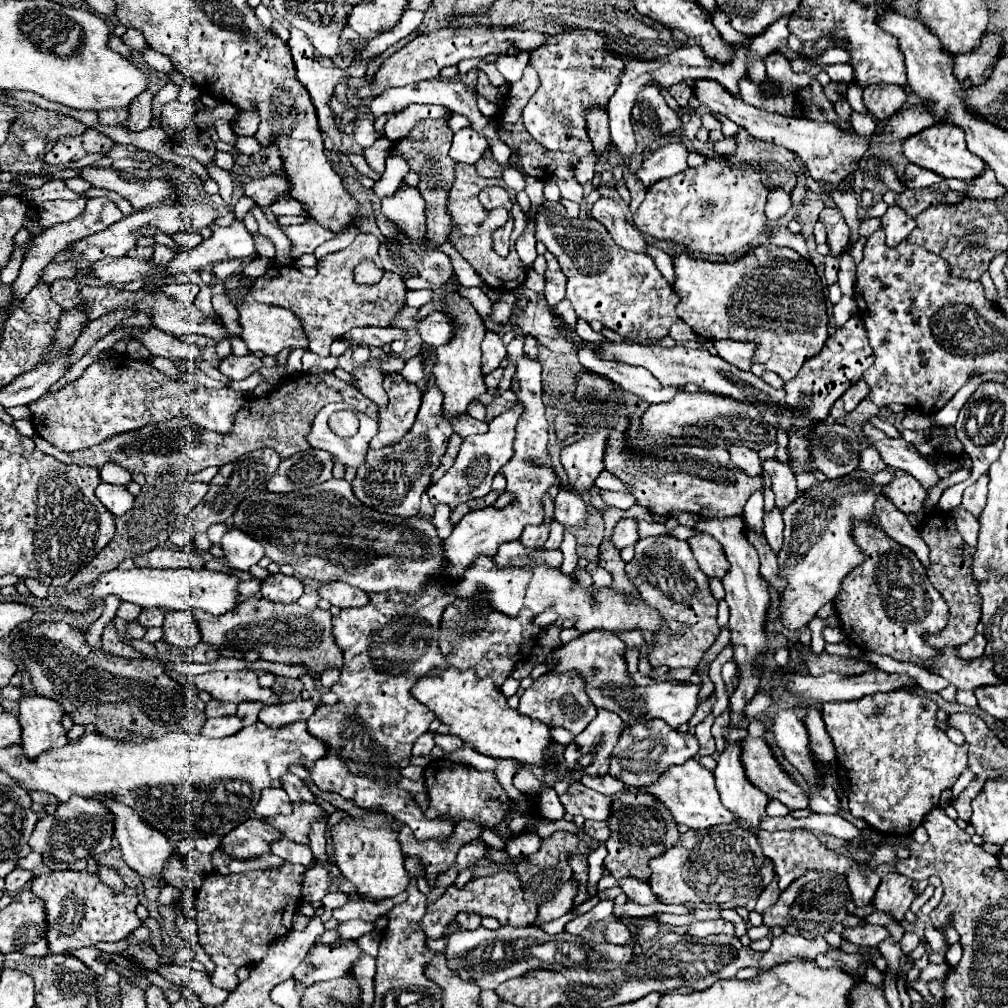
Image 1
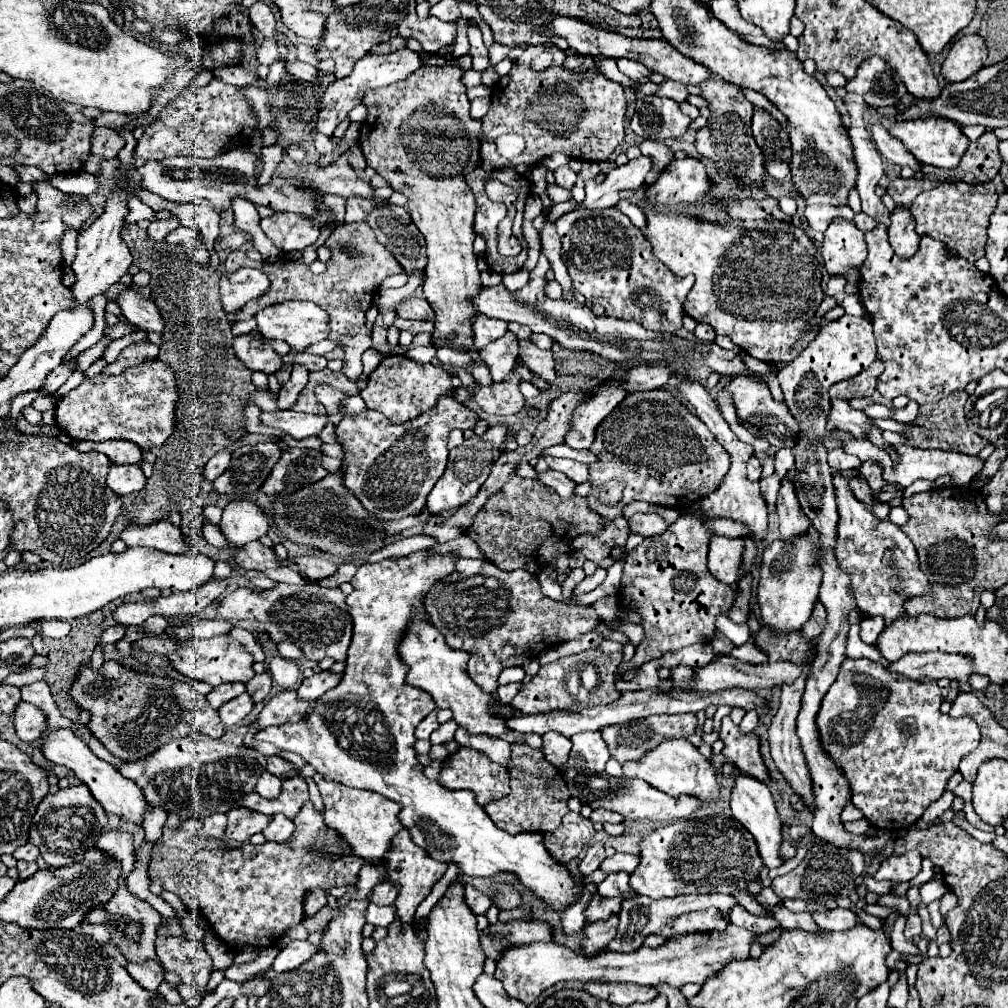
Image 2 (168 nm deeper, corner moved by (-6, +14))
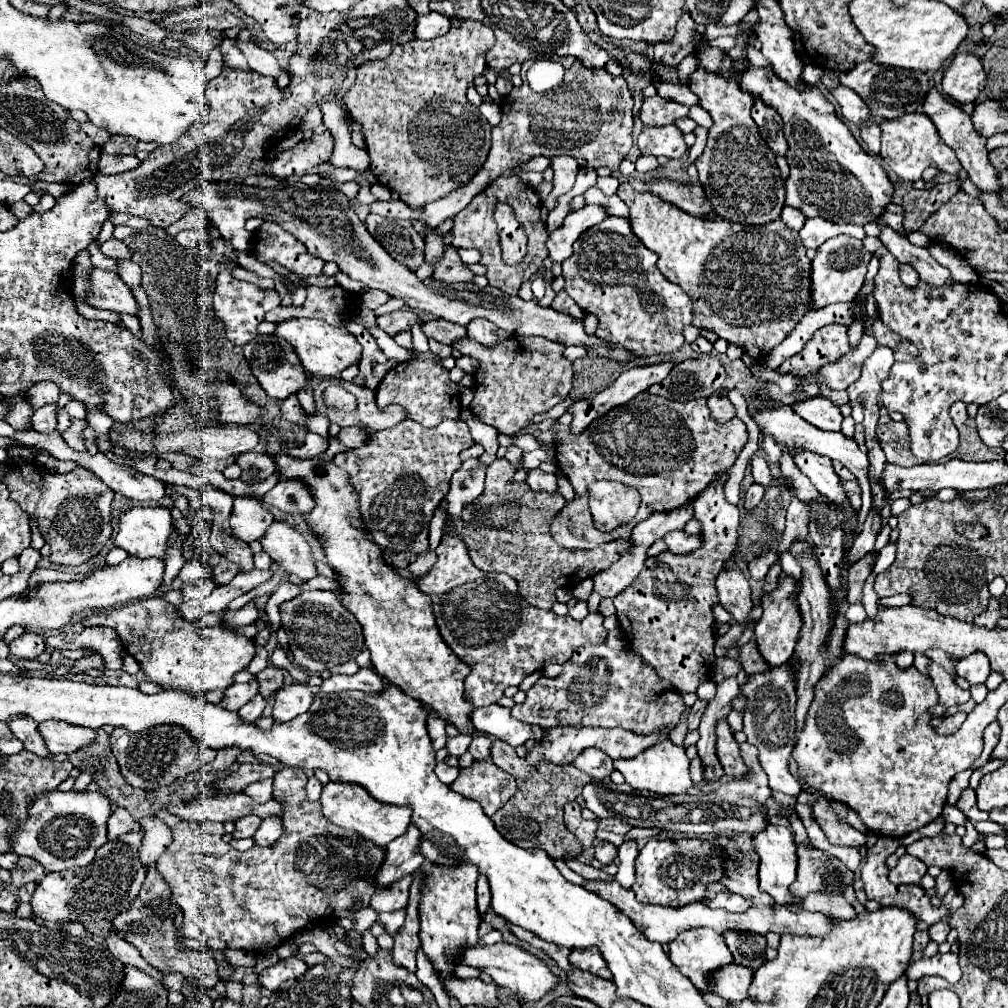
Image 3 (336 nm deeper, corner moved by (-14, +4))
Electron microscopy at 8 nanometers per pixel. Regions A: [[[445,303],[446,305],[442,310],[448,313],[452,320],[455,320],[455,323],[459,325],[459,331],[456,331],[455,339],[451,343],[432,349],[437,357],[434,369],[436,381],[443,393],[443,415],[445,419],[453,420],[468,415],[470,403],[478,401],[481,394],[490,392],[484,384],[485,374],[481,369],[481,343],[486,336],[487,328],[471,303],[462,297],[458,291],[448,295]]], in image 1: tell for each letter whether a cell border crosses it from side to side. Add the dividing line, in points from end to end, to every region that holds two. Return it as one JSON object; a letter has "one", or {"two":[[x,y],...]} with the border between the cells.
{"A":"one"}

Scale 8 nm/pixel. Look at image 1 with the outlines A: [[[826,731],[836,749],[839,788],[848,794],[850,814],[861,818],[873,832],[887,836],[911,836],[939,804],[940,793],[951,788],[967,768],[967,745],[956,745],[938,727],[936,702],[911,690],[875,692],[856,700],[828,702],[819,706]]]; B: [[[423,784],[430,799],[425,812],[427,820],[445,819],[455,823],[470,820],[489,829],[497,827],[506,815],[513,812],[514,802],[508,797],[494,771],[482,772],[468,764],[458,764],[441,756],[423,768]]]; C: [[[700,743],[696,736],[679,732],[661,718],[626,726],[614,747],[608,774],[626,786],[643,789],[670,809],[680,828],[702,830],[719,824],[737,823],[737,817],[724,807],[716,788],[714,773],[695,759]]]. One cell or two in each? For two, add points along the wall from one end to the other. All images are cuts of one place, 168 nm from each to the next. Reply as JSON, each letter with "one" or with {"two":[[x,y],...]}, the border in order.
{"A":"one","B":"one","C":{"two":[[694,758],[690,757],[681,763],[671,766],[655,782],[650,783],[643,789]]}}

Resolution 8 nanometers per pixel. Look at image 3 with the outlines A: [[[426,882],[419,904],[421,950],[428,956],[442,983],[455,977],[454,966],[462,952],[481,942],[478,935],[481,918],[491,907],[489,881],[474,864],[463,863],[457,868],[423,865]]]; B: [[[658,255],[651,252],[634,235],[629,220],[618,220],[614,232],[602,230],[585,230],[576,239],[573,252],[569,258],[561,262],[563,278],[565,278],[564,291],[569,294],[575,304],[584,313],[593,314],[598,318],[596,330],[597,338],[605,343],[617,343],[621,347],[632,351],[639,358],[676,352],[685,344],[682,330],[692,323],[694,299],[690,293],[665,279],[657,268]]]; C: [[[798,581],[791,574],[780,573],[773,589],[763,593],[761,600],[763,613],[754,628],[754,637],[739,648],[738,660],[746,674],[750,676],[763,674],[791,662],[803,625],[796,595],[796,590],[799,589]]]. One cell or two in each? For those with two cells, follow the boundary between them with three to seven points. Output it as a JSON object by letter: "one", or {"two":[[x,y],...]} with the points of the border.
{"A":{"two":[[479,875],[476,879],[476,906],[477,912],[481,917]]},"B":"one","C":{"two":[[754,636],[754,642],[759,654],[771,668]]}}

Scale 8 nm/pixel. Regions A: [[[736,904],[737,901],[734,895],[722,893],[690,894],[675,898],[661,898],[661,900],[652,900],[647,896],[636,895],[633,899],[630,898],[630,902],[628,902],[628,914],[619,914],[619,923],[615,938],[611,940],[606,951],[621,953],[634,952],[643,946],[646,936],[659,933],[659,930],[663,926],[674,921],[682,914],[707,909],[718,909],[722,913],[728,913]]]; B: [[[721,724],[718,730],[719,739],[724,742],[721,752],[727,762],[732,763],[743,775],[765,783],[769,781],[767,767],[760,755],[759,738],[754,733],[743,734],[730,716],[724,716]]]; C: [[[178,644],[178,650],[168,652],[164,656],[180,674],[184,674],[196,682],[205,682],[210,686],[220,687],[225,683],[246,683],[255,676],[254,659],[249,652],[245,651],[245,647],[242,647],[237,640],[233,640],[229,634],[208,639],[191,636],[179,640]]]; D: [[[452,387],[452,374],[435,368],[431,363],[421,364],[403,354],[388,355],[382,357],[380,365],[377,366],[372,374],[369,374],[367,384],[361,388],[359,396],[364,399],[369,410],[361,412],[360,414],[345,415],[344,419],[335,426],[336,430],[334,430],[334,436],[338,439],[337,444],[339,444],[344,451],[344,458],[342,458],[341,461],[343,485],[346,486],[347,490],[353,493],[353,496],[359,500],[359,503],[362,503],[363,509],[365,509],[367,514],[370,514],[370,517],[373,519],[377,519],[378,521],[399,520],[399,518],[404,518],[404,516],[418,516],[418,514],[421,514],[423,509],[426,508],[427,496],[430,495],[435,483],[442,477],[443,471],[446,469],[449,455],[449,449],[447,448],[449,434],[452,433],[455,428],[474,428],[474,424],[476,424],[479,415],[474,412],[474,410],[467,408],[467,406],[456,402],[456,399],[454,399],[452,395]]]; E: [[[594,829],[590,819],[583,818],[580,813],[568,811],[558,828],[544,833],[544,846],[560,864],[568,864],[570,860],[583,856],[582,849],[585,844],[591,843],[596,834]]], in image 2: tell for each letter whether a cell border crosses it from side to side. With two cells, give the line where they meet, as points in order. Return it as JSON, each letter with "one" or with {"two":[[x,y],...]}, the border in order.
{"A":"one","B":"one","C":"one","D":{"two":[[451,394],[444,395],[430,409],[401,422],[391,421],[376,409],[369,410]]},"E":"one"}

